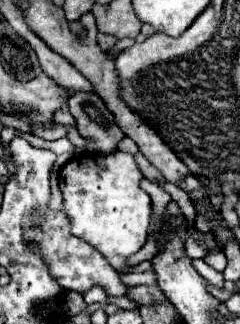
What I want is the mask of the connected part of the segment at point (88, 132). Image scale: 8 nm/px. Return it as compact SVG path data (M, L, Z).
M74 92L68 108L76 118L80 136L88 142L90 154L112 154L118 150L124 132L116 126L114 114L94 92Z

